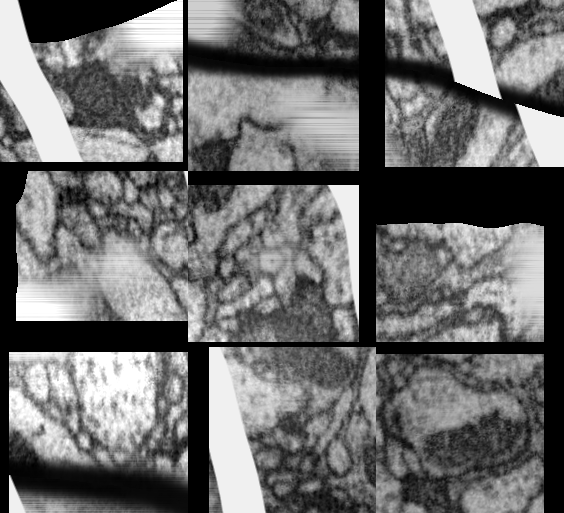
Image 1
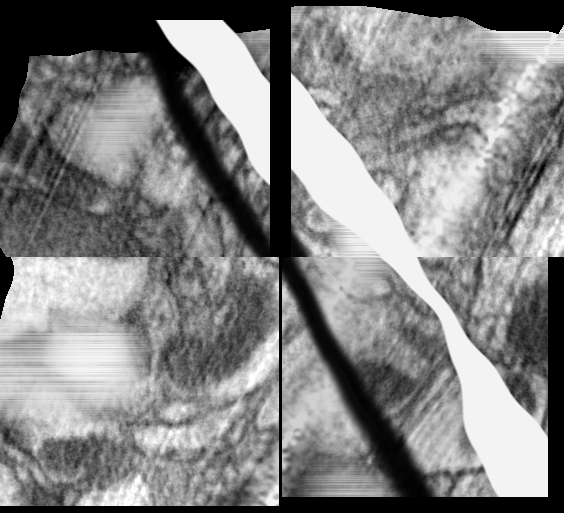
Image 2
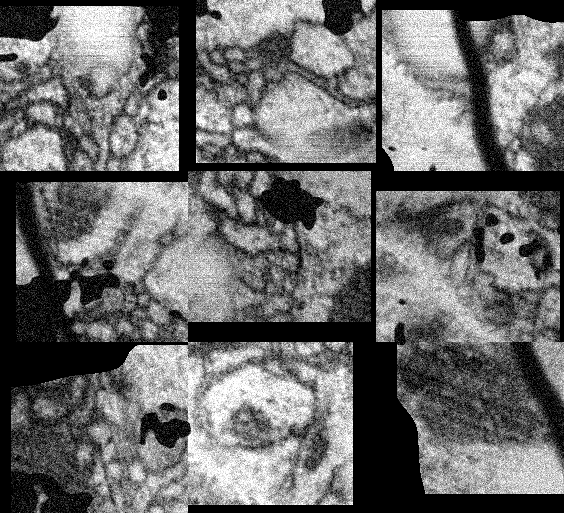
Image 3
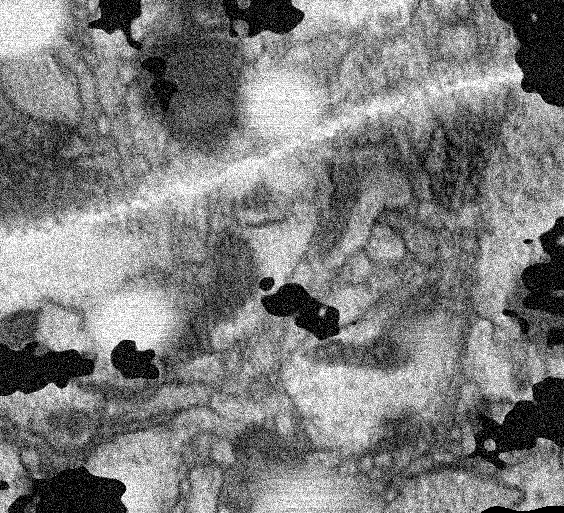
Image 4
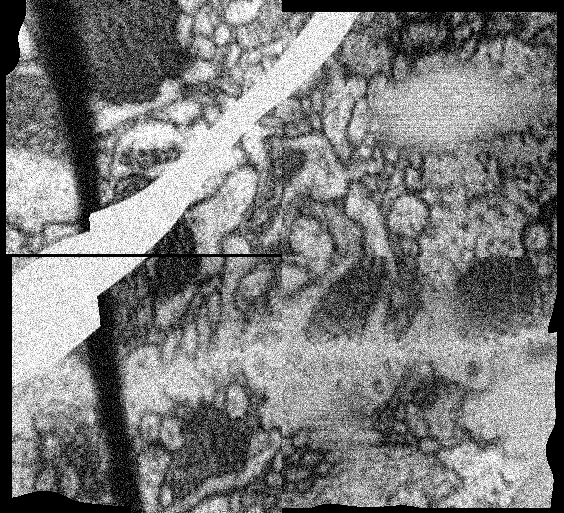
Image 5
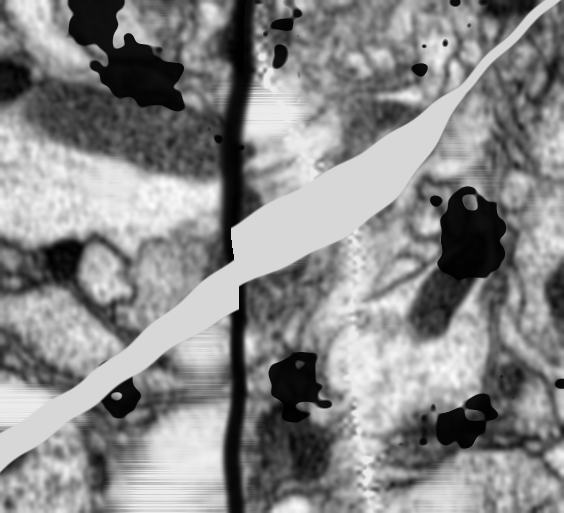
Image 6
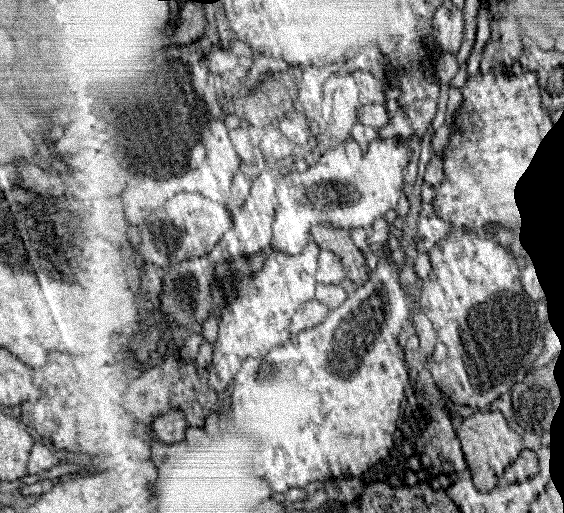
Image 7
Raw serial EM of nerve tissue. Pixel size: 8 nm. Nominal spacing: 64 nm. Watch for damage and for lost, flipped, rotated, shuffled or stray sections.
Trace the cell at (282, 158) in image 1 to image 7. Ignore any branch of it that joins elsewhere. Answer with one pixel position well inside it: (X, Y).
(6, 379)

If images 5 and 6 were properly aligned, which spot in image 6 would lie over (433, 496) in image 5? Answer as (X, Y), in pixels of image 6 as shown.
(538, 498)

